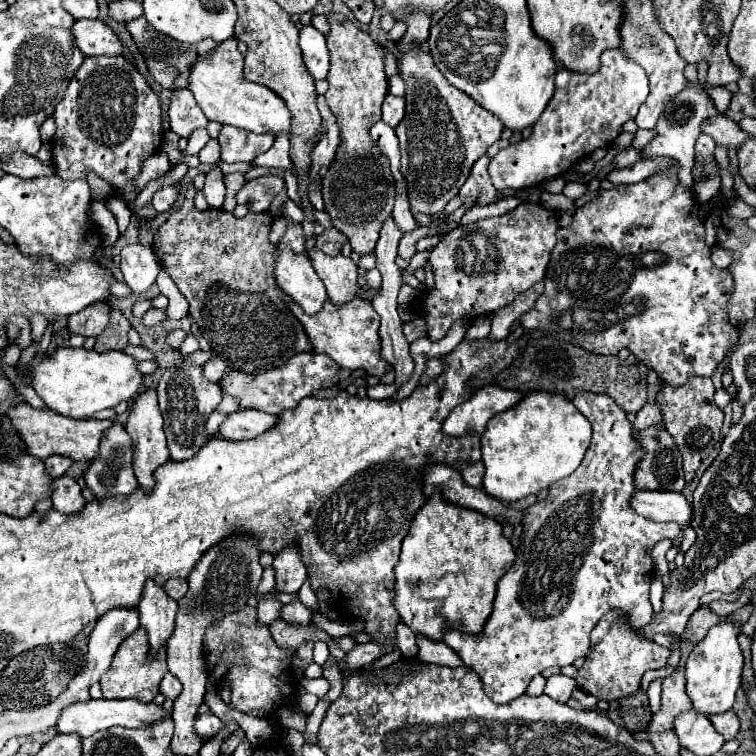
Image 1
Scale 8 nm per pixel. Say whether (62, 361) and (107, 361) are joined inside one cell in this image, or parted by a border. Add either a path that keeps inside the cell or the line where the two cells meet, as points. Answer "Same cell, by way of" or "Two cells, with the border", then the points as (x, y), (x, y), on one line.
Same cell, by way of (84, 366)

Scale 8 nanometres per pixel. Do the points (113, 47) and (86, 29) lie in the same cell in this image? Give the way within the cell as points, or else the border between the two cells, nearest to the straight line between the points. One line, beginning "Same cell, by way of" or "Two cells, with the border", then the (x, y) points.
Same cell, by way of (98, 42), (95, 36)

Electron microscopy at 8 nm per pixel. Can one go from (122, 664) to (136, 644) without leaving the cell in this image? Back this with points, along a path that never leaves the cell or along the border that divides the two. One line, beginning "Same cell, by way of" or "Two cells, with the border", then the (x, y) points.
Same cell, by way of (125, 650)

